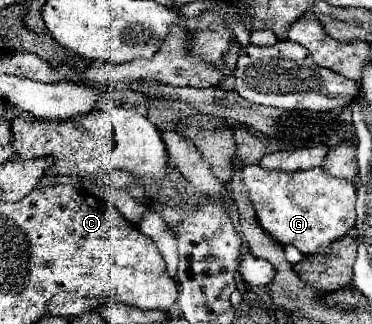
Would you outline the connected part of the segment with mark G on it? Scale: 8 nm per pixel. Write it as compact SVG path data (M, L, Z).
M246 165L242 169L244 185L254 203L260 225L280 243L294 245L302 255L318 255L318 251L332 249L336 241L346 237L356 223L356 187L350 179L338 179L326 169L310 171L266 171L260 165Z

